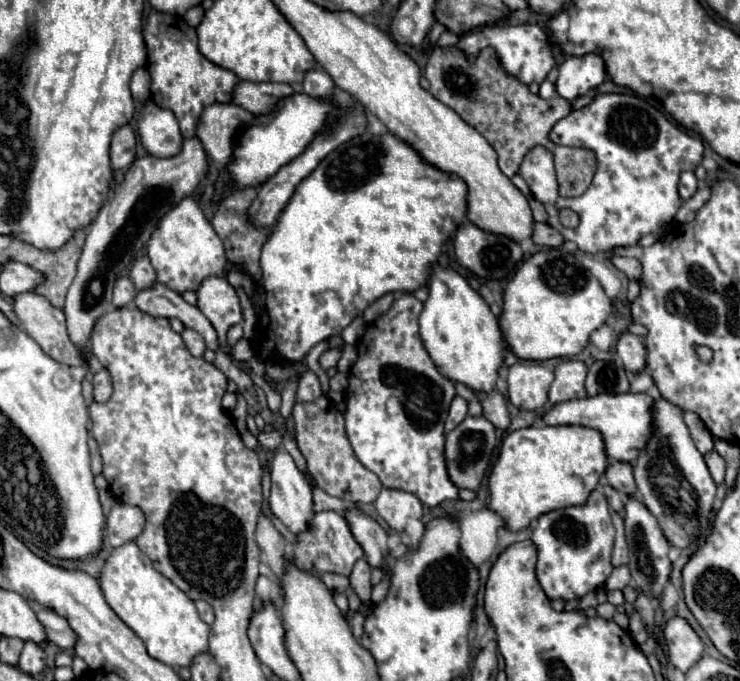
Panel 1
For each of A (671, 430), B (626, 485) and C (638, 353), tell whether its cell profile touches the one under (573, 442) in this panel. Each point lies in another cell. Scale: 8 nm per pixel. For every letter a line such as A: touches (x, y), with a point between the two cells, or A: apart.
A: apart
B: touches (606, 468)
C: apart

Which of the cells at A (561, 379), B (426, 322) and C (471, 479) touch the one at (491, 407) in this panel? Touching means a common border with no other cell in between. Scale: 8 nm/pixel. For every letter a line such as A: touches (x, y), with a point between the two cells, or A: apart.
A: apart
B: touches (485, 392)
C: touches (489, 421)

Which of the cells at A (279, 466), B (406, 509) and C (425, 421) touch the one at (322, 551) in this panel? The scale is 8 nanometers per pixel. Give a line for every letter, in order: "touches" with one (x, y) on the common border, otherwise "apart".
A: touches (308, 526)
B: apart
C: apart

